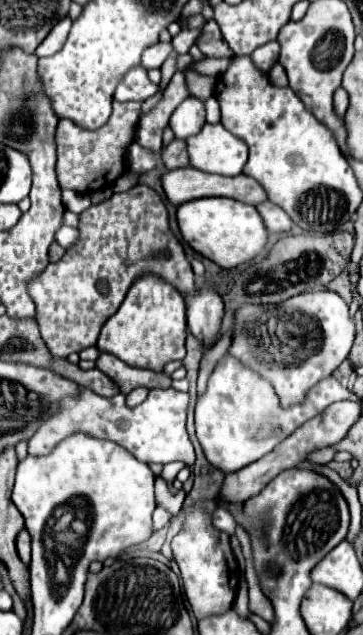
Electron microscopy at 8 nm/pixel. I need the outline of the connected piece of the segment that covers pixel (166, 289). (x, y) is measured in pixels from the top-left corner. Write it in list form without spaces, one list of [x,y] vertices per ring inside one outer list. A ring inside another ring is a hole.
[[[145,273],[133,281],[119,311],[103,325],[97,347],[101,351],[113,353],[133,367],[163,371],[165,363],[185,357],[185,337],[187,321],[183,295],[159,275]]]

